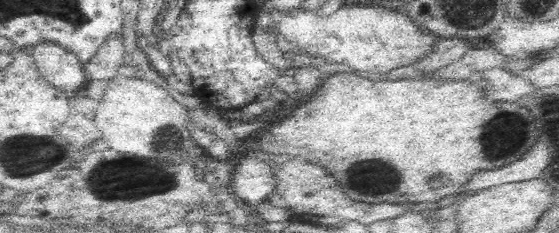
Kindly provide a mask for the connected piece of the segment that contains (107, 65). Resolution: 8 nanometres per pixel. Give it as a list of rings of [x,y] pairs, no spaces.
[[[111,36],[95,56],[84,65],[87,83],[92,80],[110,81],[117,75],[124,53],[123,38]]]

